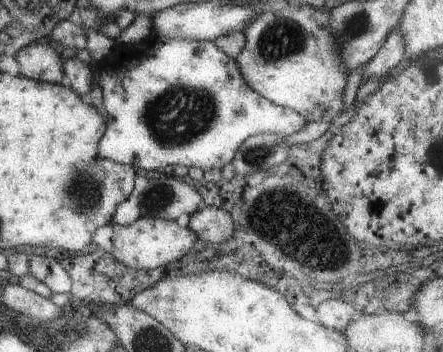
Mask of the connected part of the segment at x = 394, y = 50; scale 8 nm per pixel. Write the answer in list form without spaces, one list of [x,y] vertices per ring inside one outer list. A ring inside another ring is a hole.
[[[393,26],[382,48],[365,64],[363,84],[375,76],[388,75],[403,65],[405,42],[401,26]]]

